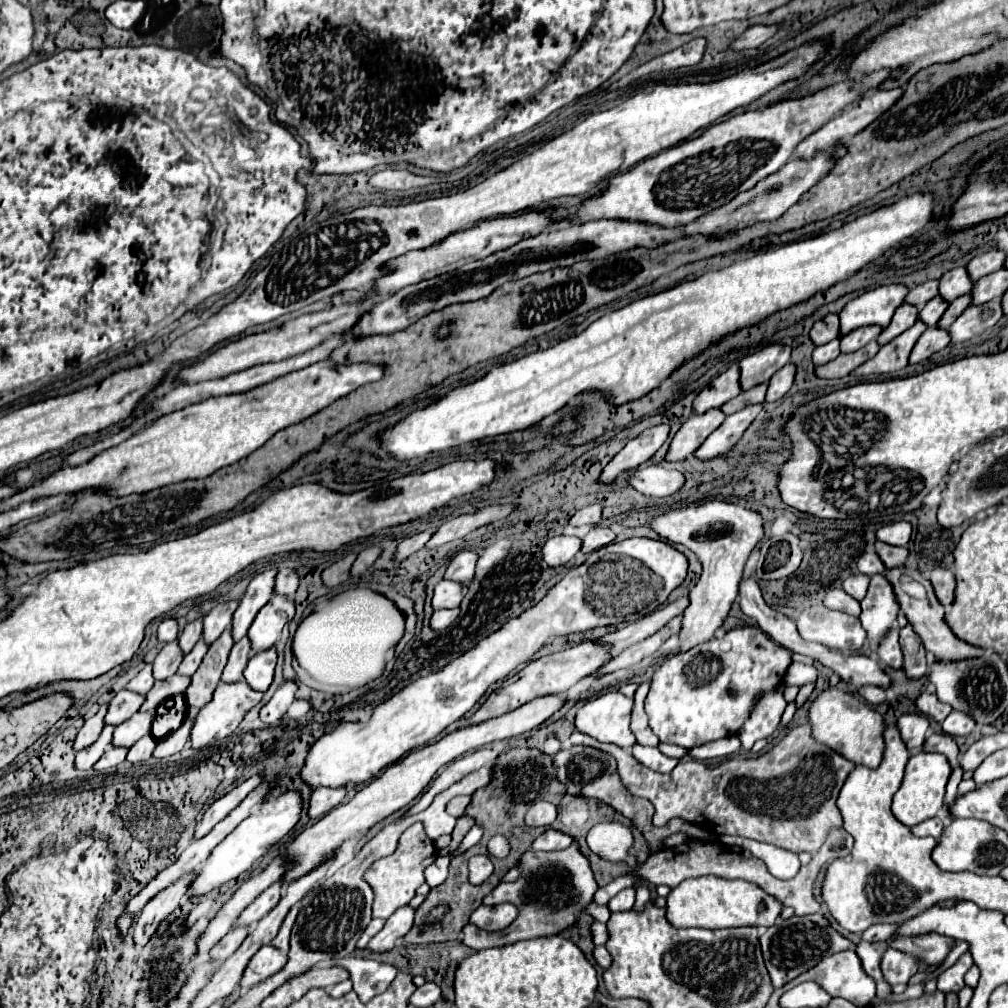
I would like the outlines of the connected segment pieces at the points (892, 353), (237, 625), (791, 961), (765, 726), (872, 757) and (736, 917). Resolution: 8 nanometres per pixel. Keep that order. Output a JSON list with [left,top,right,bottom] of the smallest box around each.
[[851,321,927,375],[231,569,275,641],[759,913,853,987],[737,683,787,751],[809,687,885,769],[667,877,779,929]]

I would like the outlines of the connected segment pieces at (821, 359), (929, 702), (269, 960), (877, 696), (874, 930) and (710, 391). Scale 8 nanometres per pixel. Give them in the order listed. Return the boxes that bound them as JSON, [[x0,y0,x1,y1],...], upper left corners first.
[[813,339,839,365],[915,691,951,723],[241,945,287,989],[859,685,885,705],[863,923,901,941],[693,365,741,415]]

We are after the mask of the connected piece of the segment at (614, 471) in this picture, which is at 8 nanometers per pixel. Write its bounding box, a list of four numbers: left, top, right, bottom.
[601,425,669,483]

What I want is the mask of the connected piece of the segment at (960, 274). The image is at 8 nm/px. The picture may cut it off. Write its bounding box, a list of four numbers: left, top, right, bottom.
[939,267,971,301]

